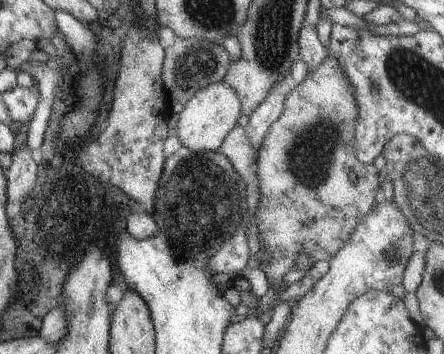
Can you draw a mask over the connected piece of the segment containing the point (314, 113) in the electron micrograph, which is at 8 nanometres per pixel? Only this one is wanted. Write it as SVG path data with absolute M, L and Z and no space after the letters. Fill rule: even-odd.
M326 53L326 57L322 59L322 63L320 63L316 69L307 71L301 83L298 85L291 84L291 89L286 93L282 105L280 117L272 123L271 127L268 127L268 133L264 135L264 141L262 141L262 145L260 145L260 149L257 151L257 157L255 158L254 169L259 190L259 201L254 212L252 212L256 217L256 235L258 244L260 244L259 249L266 251L266 255L268 255L268 259L264 261L264 265L259 263L259 269L266 276L268 287L275 291L278 290L278 287L283 286L282 277L284 277L284 274L294 265L296 255L304 253L304 255L308 255L308 257L312 259L312 262L320 260L328 262L338 252L338 249L340 249L346 242L346 239L348 239L348 235L350 235L354 227L356 227L356 223L360 223L360 221L364 219L364 215L368 213L370 207L375 203L374 197L381 184L381 181L378 179L378 169L375 169L375 167L371 165L362 165L354 156L354 125L356 125L358 105L356 105L356 99L354 98L354 87L352 83L348 81L348 77L346 77L344 69L340 67L338 59L334 59L332 55ZM350 171L355 174L356 179L350 179L348 175Z

